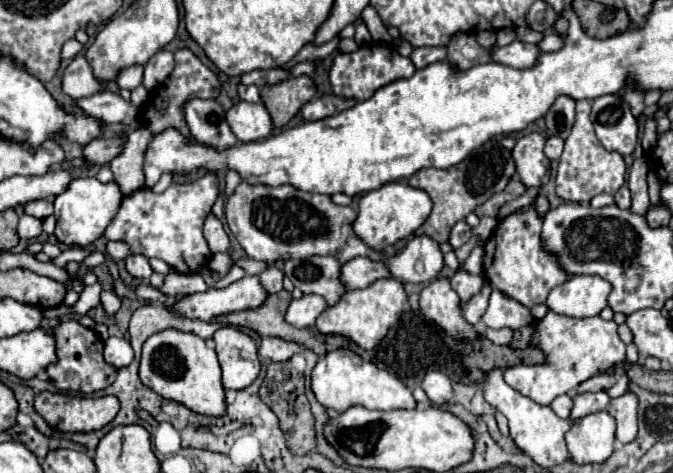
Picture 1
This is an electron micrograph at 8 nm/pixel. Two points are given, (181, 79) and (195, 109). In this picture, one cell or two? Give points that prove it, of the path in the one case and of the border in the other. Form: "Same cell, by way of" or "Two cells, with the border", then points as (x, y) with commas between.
Two cells, with the border (192, 140), (193, 136), (191, 135), (188, 123), (186, 122), (184, 116), (184, 104), (196, 98), (202, 100), (220, 99)

